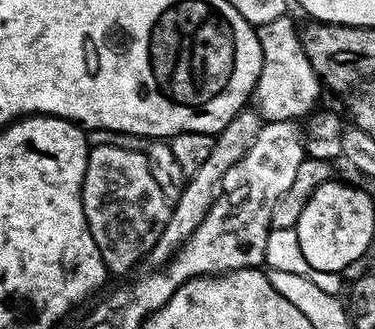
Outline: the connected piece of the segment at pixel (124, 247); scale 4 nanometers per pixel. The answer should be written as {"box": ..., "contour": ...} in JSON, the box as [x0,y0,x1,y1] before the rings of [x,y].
{"box":[83,144,172,274],"contour":[[[122,144],[119,145],[99,145],[90,150],[87,154],[87,166],[85,167],[85,179],[83,180],[83,210],[85,211],[85,219],[89,231],[93,235],[93,243],[97,243],[97,251],[101,253],[101,259],[105,263],[108,274],[127,273],[139,260],[146,258],[151,252],[151,248],[157,244],[160,235],[165,231],[167,220],[171,217],[172,206],[165,199],[165,195],[161,195],[161,187],[157,187],[157,182],[153,180],[153,171],[149,171],[149,163],[147,162],[146,152],[138,153],[137,151],[129,151]]]}

